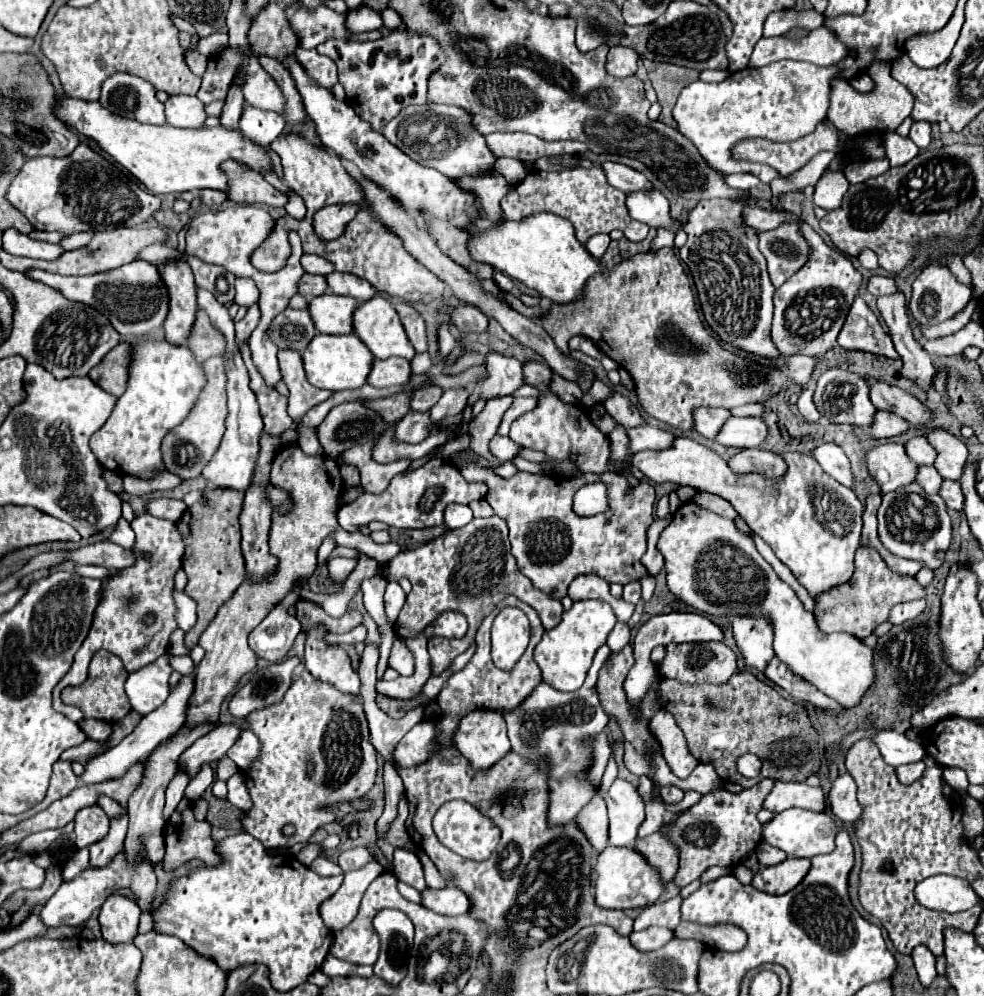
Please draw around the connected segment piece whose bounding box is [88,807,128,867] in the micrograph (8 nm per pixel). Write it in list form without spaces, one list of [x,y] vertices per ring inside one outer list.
[[[122,807],[124,813],[110,817],[110,831],[106,839],[100,839],[98,843],[90,845],[90,865],[92,867],[104,867],[120,849],[128,831],[128,819],[126,819],[126,807]]]

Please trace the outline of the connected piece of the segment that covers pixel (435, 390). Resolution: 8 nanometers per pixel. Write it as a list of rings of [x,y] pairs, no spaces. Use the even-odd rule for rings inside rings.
[[[422,387],[422,389],[416,389],[410,397],[410,407],[414,411],[428,411],[438,399],[442,397],[442,389],[440,387]]]

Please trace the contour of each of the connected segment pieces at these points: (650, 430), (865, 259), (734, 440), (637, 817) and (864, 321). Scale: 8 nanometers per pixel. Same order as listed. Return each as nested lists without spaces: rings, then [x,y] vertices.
[[[642,425],[642,427],[634,427],[628,429],[628,449],[630,455],[636,455],[638,451],[646,451],[646,449],[666,449],[670,447],[674,435],[650,425]]]
[[[864,249],[860,255],[858,255],[862,267],[866,267],[869,270],[878,269],[878,259],[876,259],[876,253],[872,253],[870,249]]]
[[[730,417],[716,441],[726,447],[758,447],[766,433],[766,423],[760,417]]]
[[[616,779],[604,793],[608,805],[608,845],[628,847],[636,841],[636,831],[644,821],[644,803],[628,781]]]
[[[862,297],[854,299],[846,323],[838,335],[838,343],[844,349],[858,349],[874,355],[884,355],[888,359],[898,359],[890,335],[884,331],[878,317]]]

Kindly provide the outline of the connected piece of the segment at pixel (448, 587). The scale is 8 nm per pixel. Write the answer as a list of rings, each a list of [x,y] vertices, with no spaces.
[[[498,515],[480,519],[474,517],[468,525],[446,531],[438,539],[418,549],[400,551],[390,561],[390,577],[408,577],[412,583],[412,591],[408,593],[400,617],[394,623],[396,633],[402,639],[422,631],[422,627],[432,623],[442,611],[460,611],[468,619],[470,627],[462,639],[432,637],[428,641],[430,667],[434,677],[442,675],[452,665],[452,661],[468,649],[468,645],[474,641],[476,629],[480,627],[482,619],[490,615],[494,605],[500,603],[506,595],[516,595],[520,601],[528,603],[542,619],[544,629],[556,627],[562,619],[562,603],[534,589],[530,579],[524,579],[524,575],[518,571],[516,559],[510,553],[506,521]]]

